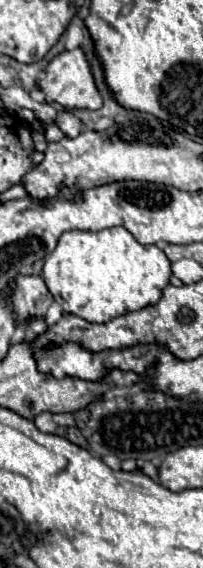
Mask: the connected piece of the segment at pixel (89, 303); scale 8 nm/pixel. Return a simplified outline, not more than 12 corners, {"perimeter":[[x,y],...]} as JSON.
{"perimeter":[[123,226],[63,232],[41,272],[105,324],[161,298],[171,262]]}

